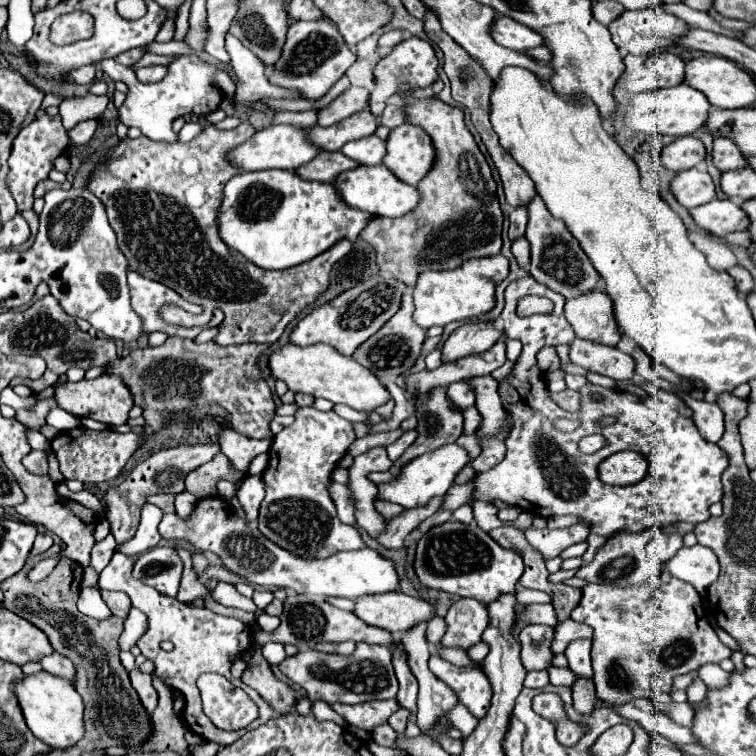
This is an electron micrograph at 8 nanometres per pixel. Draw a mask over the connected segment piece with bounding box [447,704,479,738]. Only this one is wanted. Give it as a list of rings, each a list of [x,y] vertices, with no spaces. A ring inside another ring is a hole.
[[[457,704],[457,706],[447,714],[447,722],[451,722],[455,728],[459,728],[461,734],[463,734],[463,738],[467,738],[467,736],[475,730],[475,726],[477,726],[479,720],[477,720],[463,704]]]

